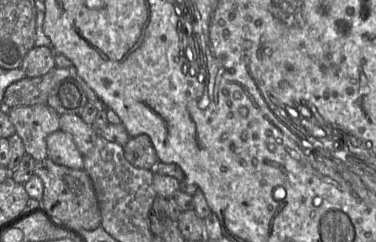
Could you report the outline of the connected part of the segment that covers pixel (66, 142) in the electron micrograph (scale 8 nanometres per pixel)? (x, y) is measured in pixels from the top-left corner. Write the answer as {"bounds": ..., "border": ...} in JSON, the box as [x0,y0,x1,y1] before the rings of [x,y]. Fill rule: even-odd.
{"bounds":[46,129,84,169],"border":[[[61,129],[52,132],[46,139],[46,145],[47,158],[56,164],[75,169],[84,167],[83,154],[69,133]]]}

